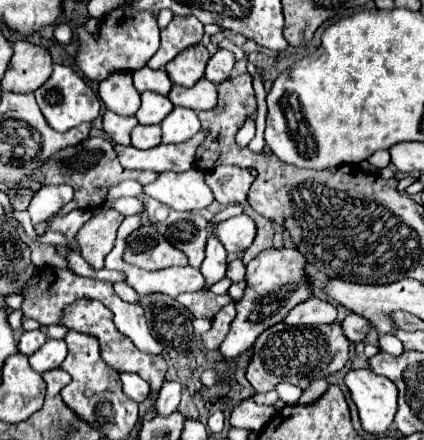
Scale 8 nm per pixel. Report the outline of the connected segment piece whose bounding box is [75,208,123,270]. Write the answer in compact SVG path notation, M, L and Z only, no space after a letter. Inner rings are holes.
M99 208L99 212L77 232L75 240L81 256L89 262L93 270L103 268L103 260L113 250L113 242L121 222L123 216L119 216L119 212L111 208Z

